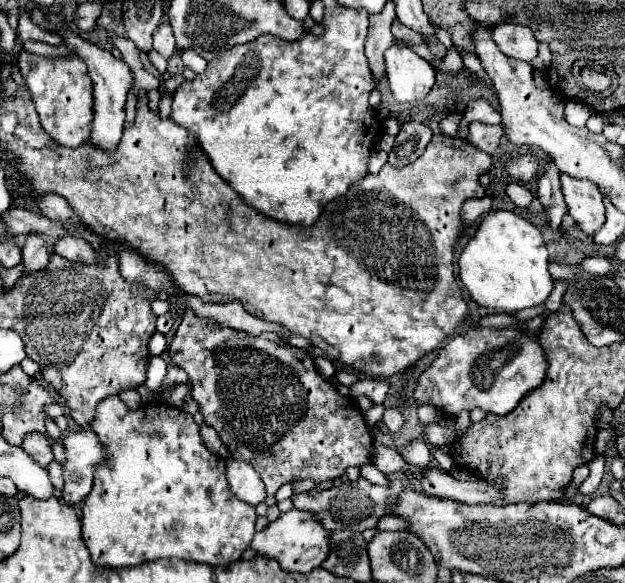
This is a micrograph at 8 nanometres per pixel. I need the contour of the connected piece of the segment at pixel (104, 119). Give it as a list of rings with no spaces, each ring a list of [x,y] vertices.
[[[60,29],[58,33],[66,39],[66,47],[74,49],[76,55],[80,59],[84,59],[86,65],[88,65],[88,75],[92,79],[92,95],[94,95],[94,105],[92,105],[92,111],[94,111],[92,141],[94,141],[94,145],[98,145],[102,149],[108,149],[108,147],[114,149],[116,143],[122,137],[122,131],[124,131],[124,117],[126,117],[124,105],[126,105],[128,89],[132,85],[132,71],[126,65],[126,61],[116,59],[110,51],[100,49],[100,47],[84,41],[80,35],[72,33],[70,29]]]

